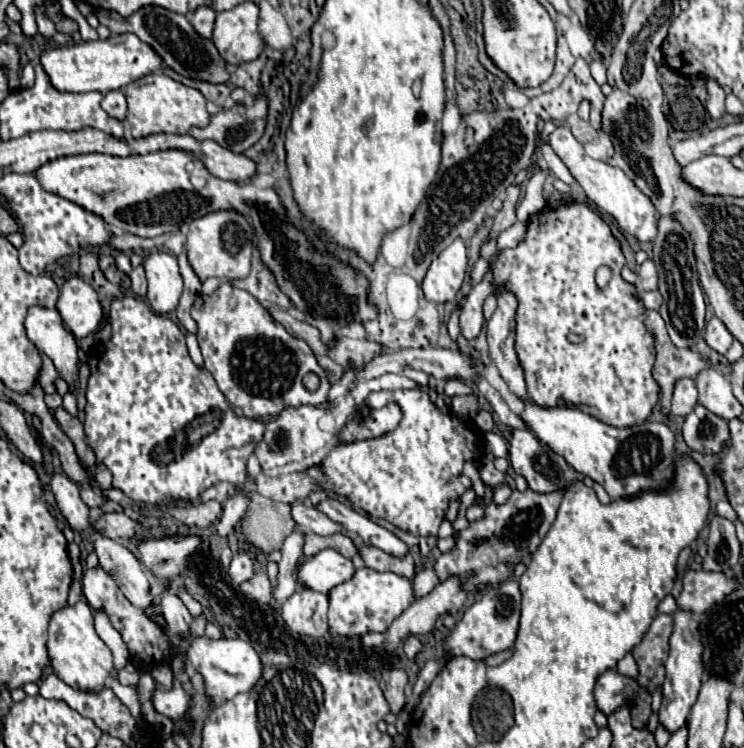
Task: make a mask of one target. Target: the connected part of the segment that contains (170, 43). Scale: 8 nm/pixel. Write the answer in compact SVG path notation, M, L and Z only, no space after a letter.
M145 6L129 18L123 18L117 12L109 12L109 10L97 10L95 16L99 18L99 22L103 26L107 26L111 30L111 34L131 32L131 34L139 36L145 44L149 44L159 54L159 58L163 60L163 64L167 68L175 70L177 74L181 74L185 78L203 80L203 82L211 82L211 84L225 84L229 80L227 60L219 54L213 40L197 34L197 30L191 26L191 22L183 14L169 12L159 6Z

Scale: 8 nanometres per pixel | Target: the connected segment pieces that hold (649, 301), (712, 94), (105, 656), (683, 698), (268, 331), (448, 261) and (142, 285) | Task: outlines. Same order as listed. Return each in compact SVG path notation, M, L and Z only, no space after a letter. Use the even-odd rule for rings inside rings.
M659 290L645 292L645 294L643 294L643 304L645 304L645 308L649 308L649 310L659 310L661 302L663 302L663 298L661 298Z
M701 76L701 80L707 86L707 104L705 104L705 108L713 118L719 118L725 112L725 92L723 92L721 84L715 78Z
M81 600L75 608L61 608L53 614L48 625L49 654L55 674L69 686L85 692L101 692L105 678L113 672L113 654L107 644L97 636L93 626L93 612L87 600Z
M677 610L673 614L675 618L675 630L671 634L671 652L669 652L669 660L665 664L667 668L667 678L663 684L663 704L659 710L659 724L669 732L677 732L679 728L685 726L687 716L697 700L699 688L701 688L701 640L699 640L699 630L697 630L697 622L693 620L693 614L689 612L681 612Z
M225 282L211 296L199 294L193 302L191 316L199 326L197 340L199 340L199 346L201 346L201 354L205 358L205 368L213 374L219 390L225 394L229 404L233 408L237 408L239 412L243 412L243 416L261 418L265 414L279 414L285 408L299 408L299 406L305 406L305 404L319 406L319 404L325 402L327 392L329 392L331 386L325 380L325 372L319 368L319 364L317 364L313 352L309 350L309 346L305 342L301 342L299 338L293 338L269 314L269 310L255 296L251 296L249 292L245 292L241 288L235 288L229 282ZM309 372L317 374L321 378L319 388L313 390L313 392L303 386L303 376L309 374Z
M457 238L451 246L447 246L429 266L425 278L423 278L423 294L429 302L453 302L463 278L465 278L465 268L467 268L467 250L465 242Z
M139 266L139 268L135 268L131 274L129 274L129 278L131 278L131 284L133 284L133 292L135 292L135 296L139 298L139 300L145 300L145 292L147 292L147 280L145 280L145 270L143 270L143 266Z

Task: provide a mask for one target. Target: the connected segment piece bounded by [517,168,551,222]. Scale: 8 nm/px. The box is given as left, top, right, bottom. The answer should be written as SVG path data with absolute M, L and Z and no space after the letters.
M541 168L539 172L535 172L529 178L529 182L525 186L525 196L519 202L519 206L517 206L517 220L519 222L527 222L533 214L539 214L543 210L545 200L543 200L543 194L541 192L543 192L543 182L545 182L545 178L549 174L551 174L551 170Z

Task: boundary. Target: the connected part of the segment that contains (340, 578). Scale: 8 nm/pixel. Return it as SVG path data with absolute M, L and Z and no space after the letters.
M323 550L309 562L303 562L297 576L313 590L327 594L337 584L351 580L355 576L355 570L357 568L353 560L341 556L335 550Z

